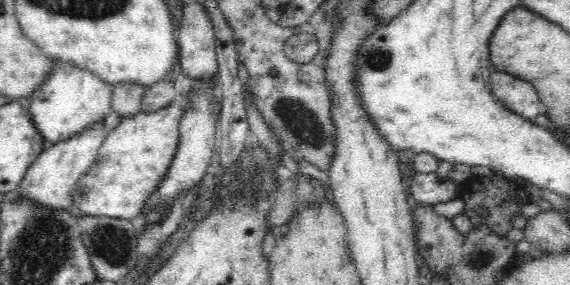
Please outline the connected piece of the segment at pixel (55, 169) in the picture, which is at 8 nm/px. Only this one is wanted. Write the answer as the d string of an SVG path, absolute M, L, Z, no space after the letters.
M97 121L83 131L75 133L65 141L55 142L51 147L41 151L37 159L27 169L18 187L18 195L24 195L29 201L38 203L51 210L67 210L72 205L72 189L78 179L95 163L100 147L107 137L108 130L103 121Z

